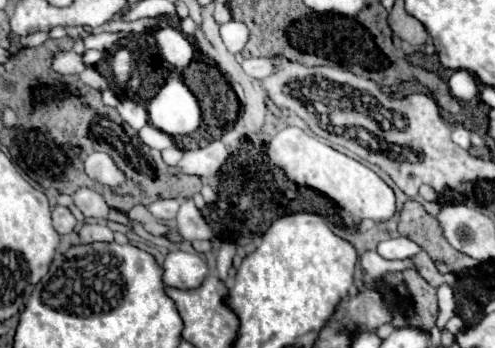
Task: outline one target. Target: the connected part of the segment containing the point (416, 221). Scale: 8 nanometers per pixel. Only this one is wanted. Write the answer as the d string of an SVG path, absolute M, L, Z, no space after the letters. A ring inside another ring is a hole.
M415 200L407 202L401 212L403 236L415 240L431 258L439 258L439 252L447 252L447 240L433 216L429 216L423 206Z

